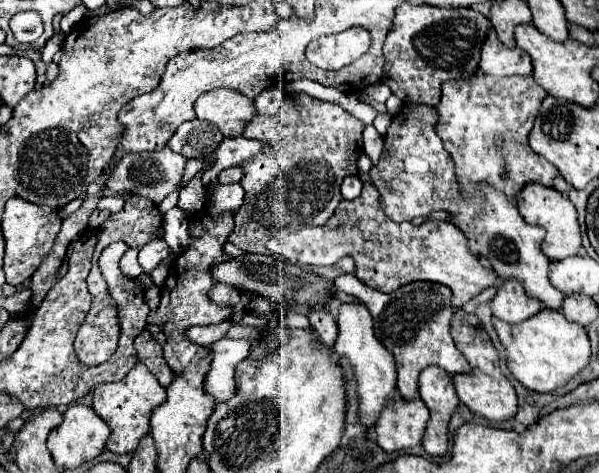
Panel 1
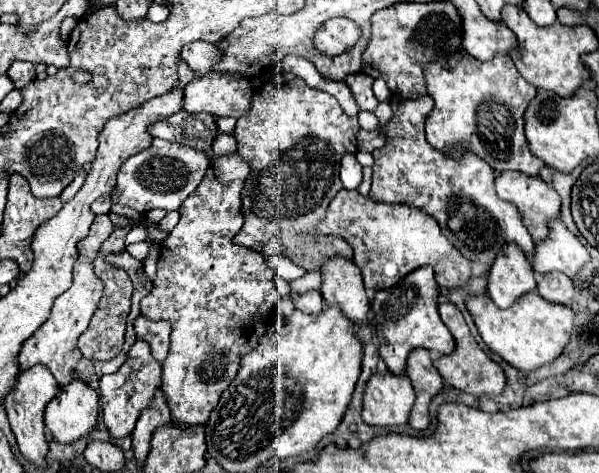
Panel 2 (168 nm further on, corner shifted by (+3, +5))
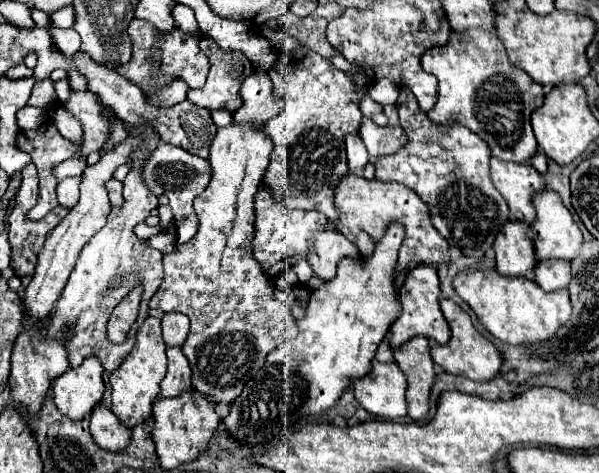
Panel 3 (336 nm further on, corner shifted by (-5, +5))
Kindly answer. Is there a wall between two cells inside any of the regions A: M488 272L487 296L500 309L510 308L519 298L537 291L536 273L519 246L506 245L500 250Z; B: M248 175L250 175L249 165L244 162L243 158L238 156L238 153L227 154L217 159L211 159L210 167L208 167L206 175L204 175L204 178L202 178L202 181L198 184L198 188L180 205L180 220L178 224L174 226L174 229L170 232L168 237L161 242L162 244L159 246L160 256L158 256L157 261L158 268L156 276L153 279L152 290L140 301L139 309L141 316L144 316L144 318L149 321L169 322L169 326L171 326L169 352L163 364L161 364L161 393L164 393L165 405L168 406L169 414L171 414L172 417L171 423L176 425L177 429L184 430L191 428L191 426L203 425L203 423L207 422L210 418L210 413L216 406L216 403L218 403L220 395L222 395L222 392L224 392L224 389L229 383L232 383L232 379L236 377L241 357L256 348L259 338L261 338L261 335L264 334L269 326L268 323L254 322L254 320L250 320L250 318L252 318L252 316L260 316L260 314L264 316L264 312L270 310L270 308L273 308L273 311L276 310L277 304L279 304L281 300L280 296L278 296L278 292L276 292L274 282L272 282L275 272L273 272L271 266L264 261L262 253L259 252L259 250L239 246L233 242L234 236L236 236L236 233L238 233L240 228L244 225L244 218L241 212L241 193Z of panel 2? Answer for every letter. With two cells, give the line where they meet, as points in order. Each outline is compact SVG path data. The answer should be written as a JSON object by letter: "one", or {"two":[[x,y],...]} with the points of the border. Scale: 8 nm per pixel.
{"A":"one","B":"one"}

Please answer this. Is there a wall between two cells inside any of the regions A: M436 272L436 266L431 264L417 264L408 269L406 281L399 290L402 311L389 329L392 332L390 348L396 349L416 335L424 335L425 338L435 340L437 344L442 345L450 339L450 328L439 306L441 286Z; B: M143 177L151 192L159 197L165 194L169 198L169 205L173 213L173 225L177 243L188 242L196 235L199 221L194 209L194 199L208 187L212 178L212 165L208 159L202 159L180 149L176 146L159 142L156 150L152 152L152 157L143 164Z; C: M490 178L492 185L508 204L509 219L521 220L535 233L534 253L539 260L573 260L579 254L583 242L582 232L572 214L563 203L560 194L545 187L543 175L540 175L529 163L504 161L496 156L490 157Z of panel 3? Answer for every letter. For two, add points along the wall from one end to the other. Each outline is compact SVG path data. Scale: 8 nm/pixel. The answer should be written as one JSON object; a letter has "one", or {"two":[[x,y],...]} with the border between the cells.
{"A":"one","B":"one","C":{"two":[[544,186],[531,197],[534,216],[528,224]]}}

